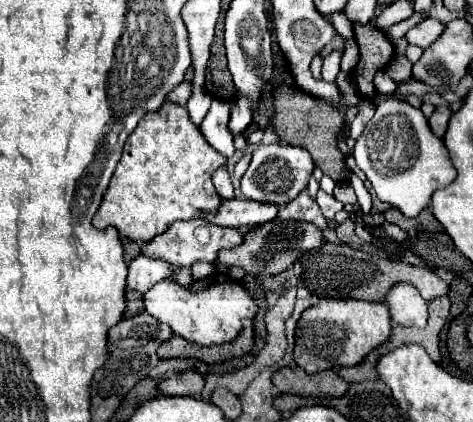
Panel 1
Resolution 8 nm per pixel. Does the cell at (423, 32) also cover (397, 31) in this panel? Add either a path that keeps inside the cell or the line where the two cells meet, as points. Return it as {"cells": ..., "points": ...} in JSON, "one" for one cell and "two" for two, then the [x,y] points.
{"cells":"two","points":[[405,37],[406,33],[414,25],[418,25],[420,21],[430,17]]}

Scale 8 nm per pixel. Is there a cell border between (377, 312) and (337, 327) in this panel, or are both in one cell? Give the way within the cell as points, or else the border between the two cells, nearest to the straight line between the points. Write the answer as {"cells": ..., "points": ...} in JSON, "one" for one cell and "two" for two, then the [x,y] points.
{"cells":"one","points":[[358,315]]}

